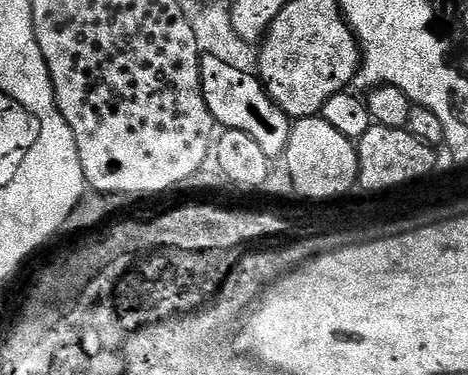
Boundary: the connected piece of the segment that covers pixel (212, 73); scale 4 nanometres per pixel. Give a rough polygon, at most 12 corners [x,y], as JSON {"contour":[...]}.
{"contour":[[202,54],[214,123],[284,155],[291,119],[256,73]]}

